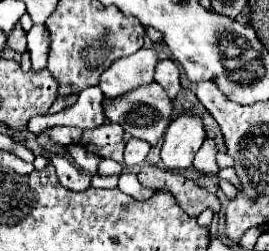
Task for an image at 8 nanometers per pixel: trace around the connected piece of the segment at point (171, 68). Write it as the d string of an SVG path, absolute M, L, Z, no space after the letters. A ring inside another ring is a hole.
M163 59L157 63L157 77L155 81L167 91L171 99L179 93L179 67L171 59Z

